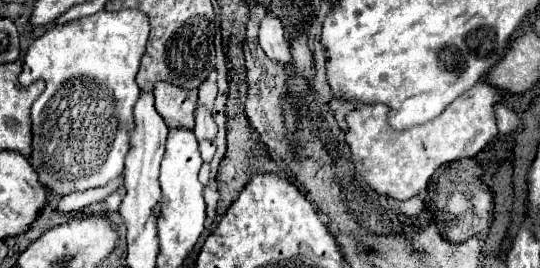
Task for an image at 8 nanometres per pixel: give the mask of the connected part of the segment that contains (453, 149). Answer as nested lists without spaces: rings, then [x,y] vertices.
[[[480,80],[474,88],[454,100],[440,116],[408,130],[390,128],[388,104],[366,104],[364,108],[352,110],[346,118],[346,142],[352,150],[354,168],[372,190],[394,200],[408,200],[418,192],[426,192],[430,176],[440,166],[452,160],[472,158],[496,140],[498,128],[494,108],[500,98],[500,90],[486,80]]]

